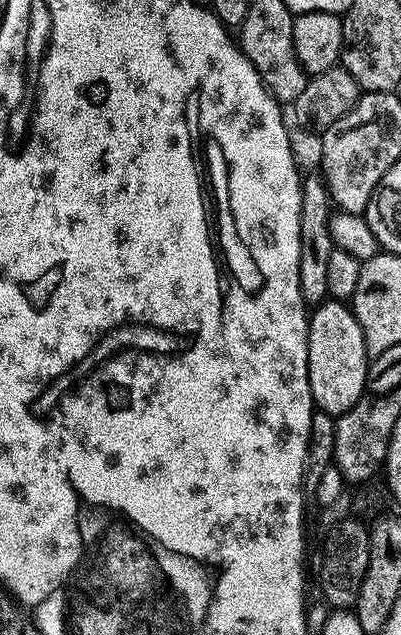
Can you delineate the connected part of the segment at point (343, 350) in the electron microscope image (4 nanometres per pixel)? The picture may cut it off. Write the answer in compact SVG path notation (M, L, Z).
M327 301L321 305L315 306L313 308L312 314L308 319L308 330L306 332L308 337L308 381L310 382L310 395L314 398L314 406L317 410L328 413L335 417L342 415L348 409L352 409L352 405L356 405L358 400L363 398L365 389L368 387L368 379L366 383L366 363L368 364L368 356L366 353L366 346L364 345L364 337L362 336L362 330L360 325L356 321L353 310L345 302L342 301Z

